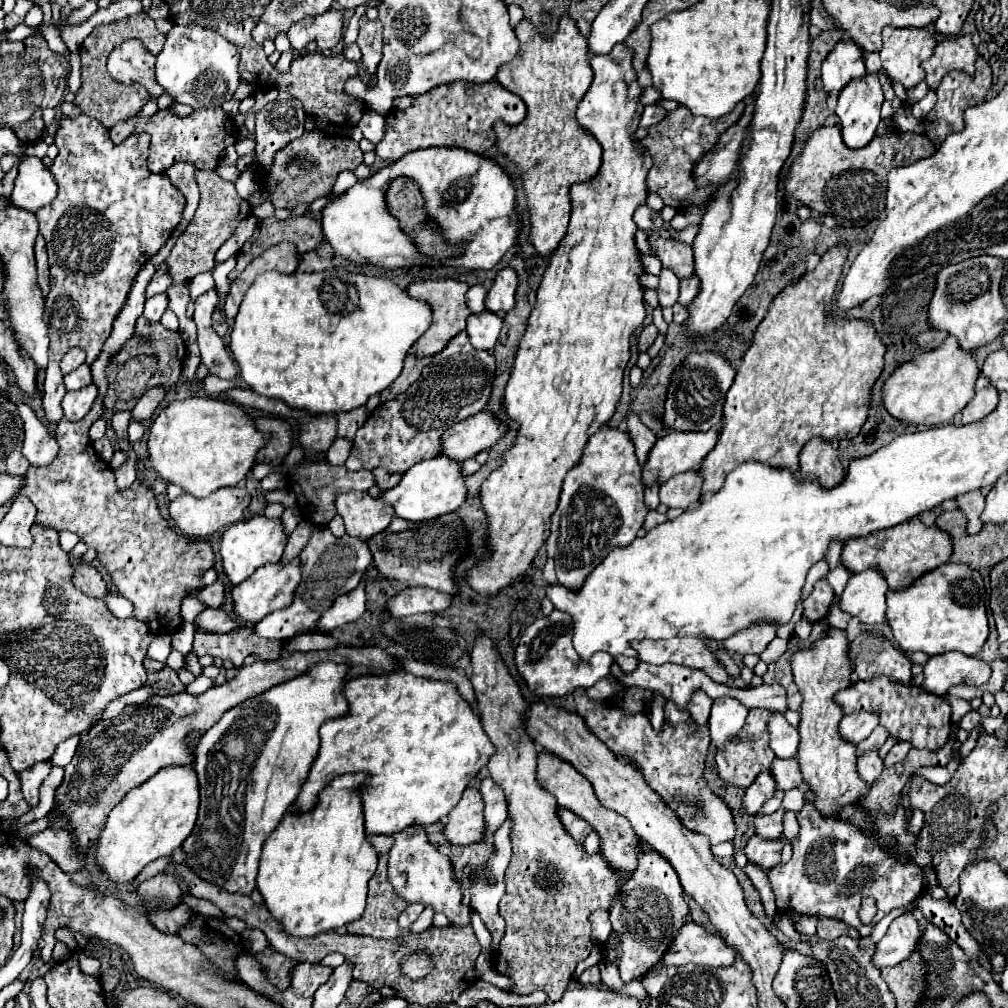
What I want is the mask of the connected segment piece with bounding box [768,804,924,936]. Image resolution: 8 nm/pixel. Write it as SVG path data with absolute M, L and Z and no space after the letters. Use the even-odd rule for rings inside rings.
M804 804L798 814L798 822L800 836L792 844L792 860L788 864L774 866L768 872L780 912L796 910L802 914L836 918L856 928L860 936L870 936L872 926L890 910L914 902L924 892L922 868L910 862L894 862L892 854L880 850L880 846L876 846L872 838L866 838L860 828L844 820L832 822L832 818L820 818L812 804ZM864 896L874 896L878 902L878 914L870 926L864 926L858 918Z

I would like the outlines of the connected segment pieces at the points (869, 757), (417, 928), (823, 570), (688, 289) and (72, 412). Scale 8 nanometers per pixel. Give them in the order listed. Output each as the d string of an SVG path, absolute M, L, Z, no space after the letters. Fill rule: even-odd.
M878 748L868 750L868 752L858 756L858 772L868 784L872 784L880 776L882 768L884 768L884 764L882 764L882 758L878 754Z
M426 906L426 910L420 914L420 918L412 924L412 932L424 932L426 928L432 926L432 916L434 916L434 910L430 906Z
M825 559L820 560L820 562L817 562L812 568L810 568L810 572L808 572L808 580L806 580L806 588L804 588L804 592L802 592L802 600L812 592L814 582L825 578L829 572L830 566L828 566L828 560Z
M694 276L680 280L680 298L678 298L678 302L682 306L688 306L692 302L692 298L696 298L698 292L700 292L700 280L696 280Z
M94 384L86 386L86 388L80 388L80 390L74 390L74 392L66 392L66 396L62 400L64 416L68 420L84 418L90 412L96 396L98 396L98 390L96 390Z

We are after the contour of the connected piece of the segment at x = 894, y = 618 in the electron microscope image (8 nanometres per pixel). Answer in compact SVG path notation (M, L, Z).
M948 562L924 572L924 576L904 590L888 590L886 622L904 652L922 650L936 656L958 650L976 656L988 638L986 592L980 572L970 566Z

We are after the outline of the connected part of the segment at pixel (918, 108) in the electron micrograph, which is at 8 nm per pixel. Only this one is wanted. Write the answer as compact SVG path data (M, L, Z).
M930 90L920 102L916 102L914 106L912 106L912 114L914 114L914 118L918 118L918 120L922 120L932 108L934 108L934 104L936 104L936 92L934 90Z

